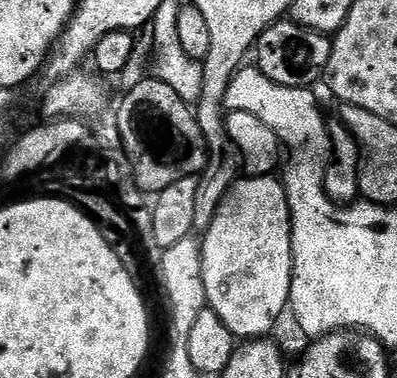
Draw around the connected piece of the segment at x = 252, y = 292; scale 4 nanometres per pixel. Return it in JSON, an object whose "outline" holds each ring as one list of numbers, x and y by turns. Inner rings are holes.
{"outline":[[240,176,233,181,228,187,226,196,222,200,222,204,218,208,218,212,214,216,214,220,210,224,208,231,202,235,203,249,200,251,200,259,202,260,202,280,206,288,206,296,208,297,207,305,222,320,222,324,226,324,226,328,231,334,236,335,240,340,260,340,268,334,276,326,279,320,290,306,292,297,292,217,290,216,290,208,288,207,288,197,284,191,284,183,279,177,247,177]]}

